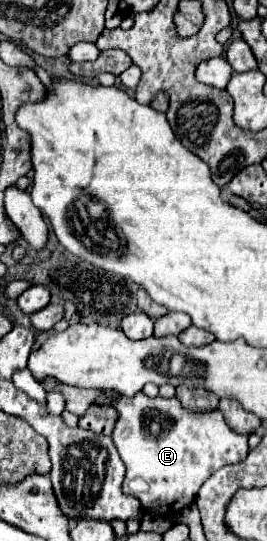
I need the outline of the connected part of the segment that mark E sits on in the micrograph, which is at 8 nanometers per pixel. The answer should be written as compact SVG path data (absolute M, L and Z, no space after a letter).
M142 391L132 399L108 401L102 397L98 403L114 405L120 415L112 439L126 465L122 491L136 497L148 513L180 512L194 501L198 489L214 471L240 463L248 455L248 435L232 431L220 409L194 413L184 409L176 397L152 399Z

